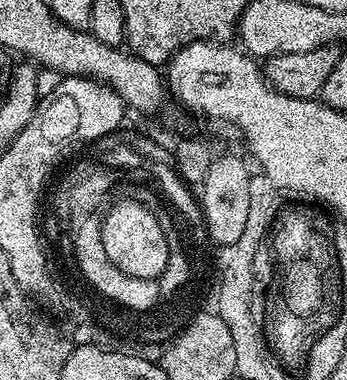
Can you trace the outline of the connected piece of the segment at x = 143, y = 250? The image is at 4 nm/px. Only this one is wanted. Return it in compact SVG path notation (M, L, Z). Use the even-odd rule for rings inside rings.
M118 200L103 214L100 243L118 271L134 279L155 282L168 265L167 235L149 206L133 200Z

